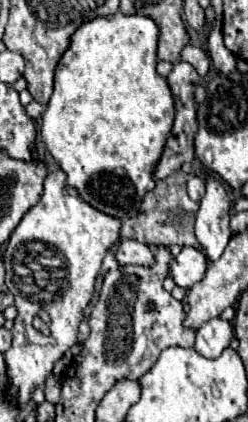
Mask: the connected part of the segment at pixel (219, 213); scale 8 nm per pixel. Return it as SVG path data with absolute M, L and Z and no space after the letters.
M207 176L205 186L207 186L207 192L201 198L201 208L197 212L195 234L207 258L213 262L223 254L231 238L231 228L229 228L231 200L219 178Z

